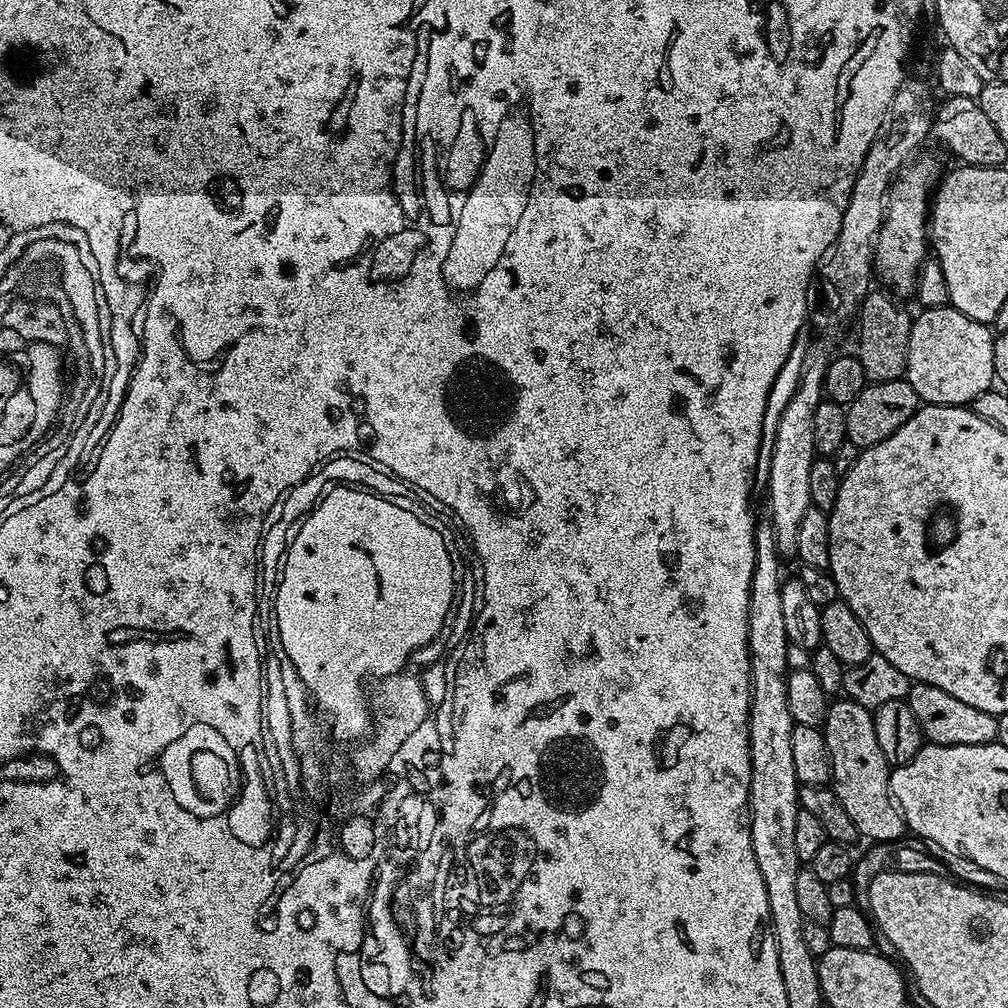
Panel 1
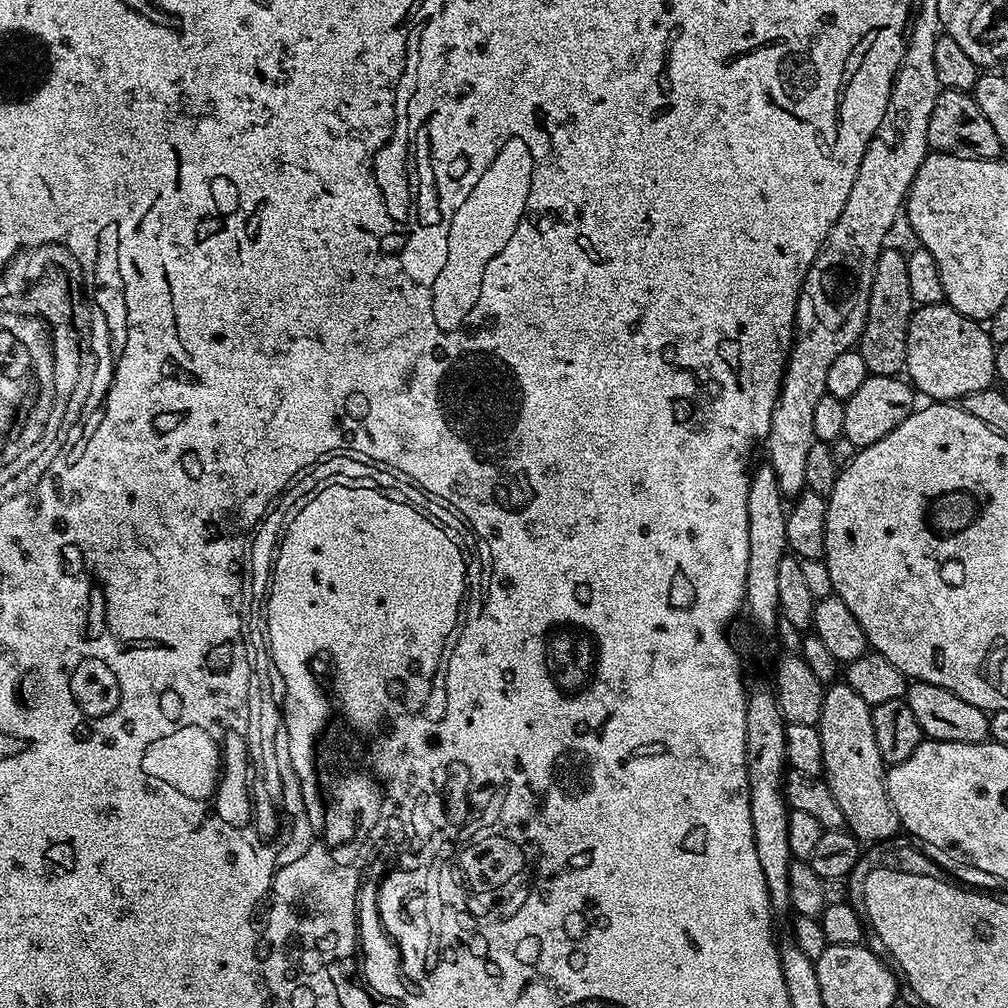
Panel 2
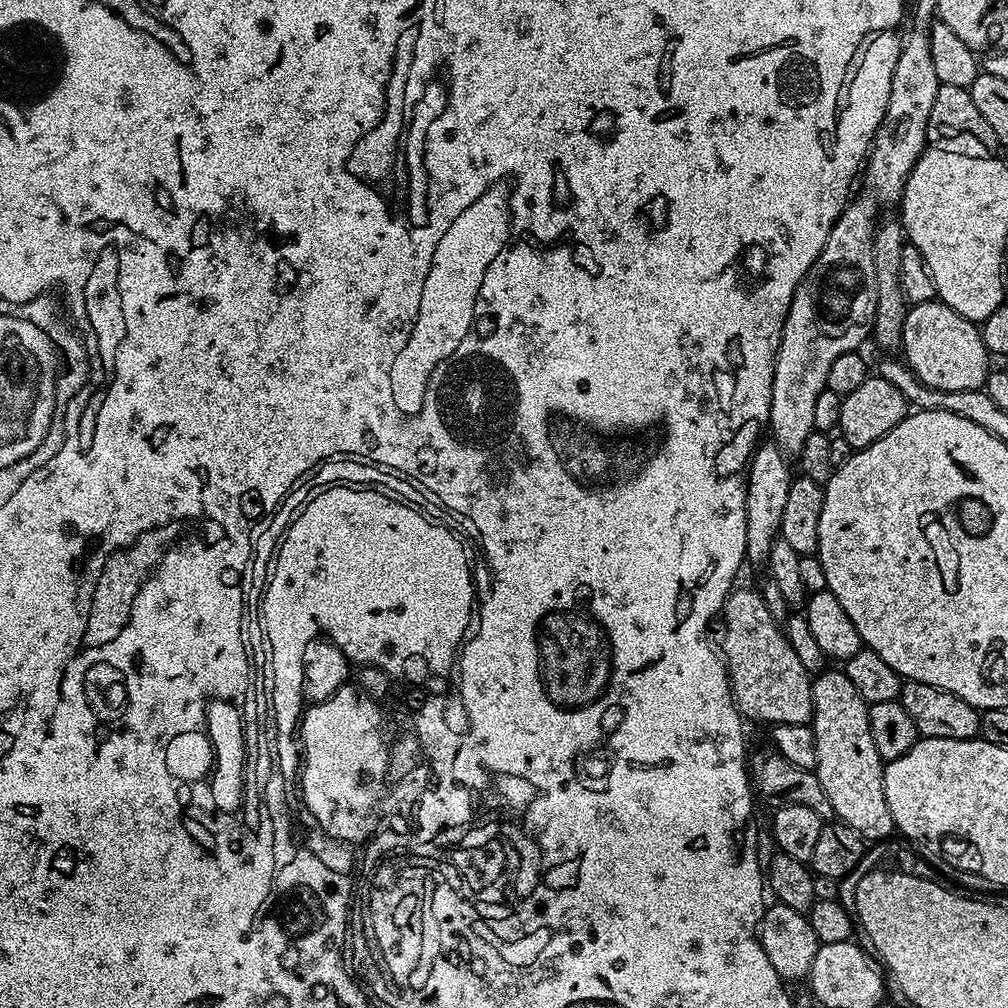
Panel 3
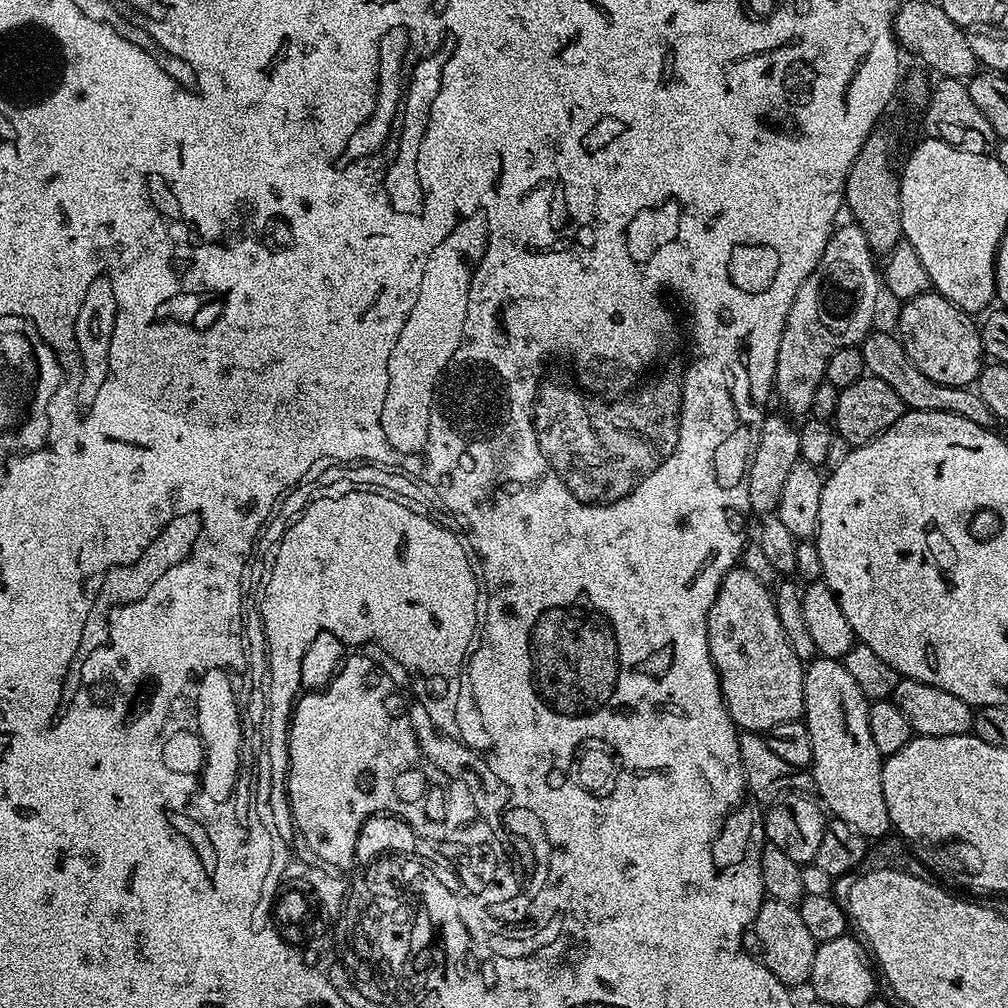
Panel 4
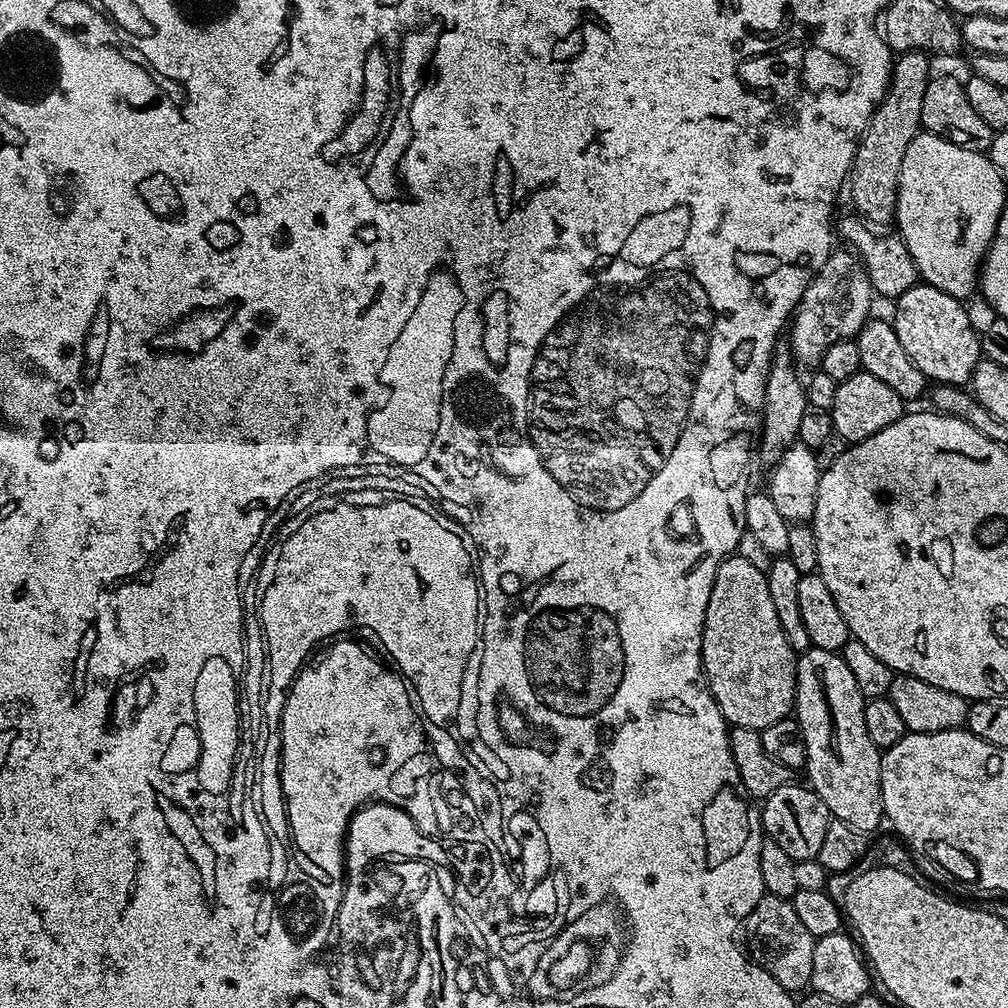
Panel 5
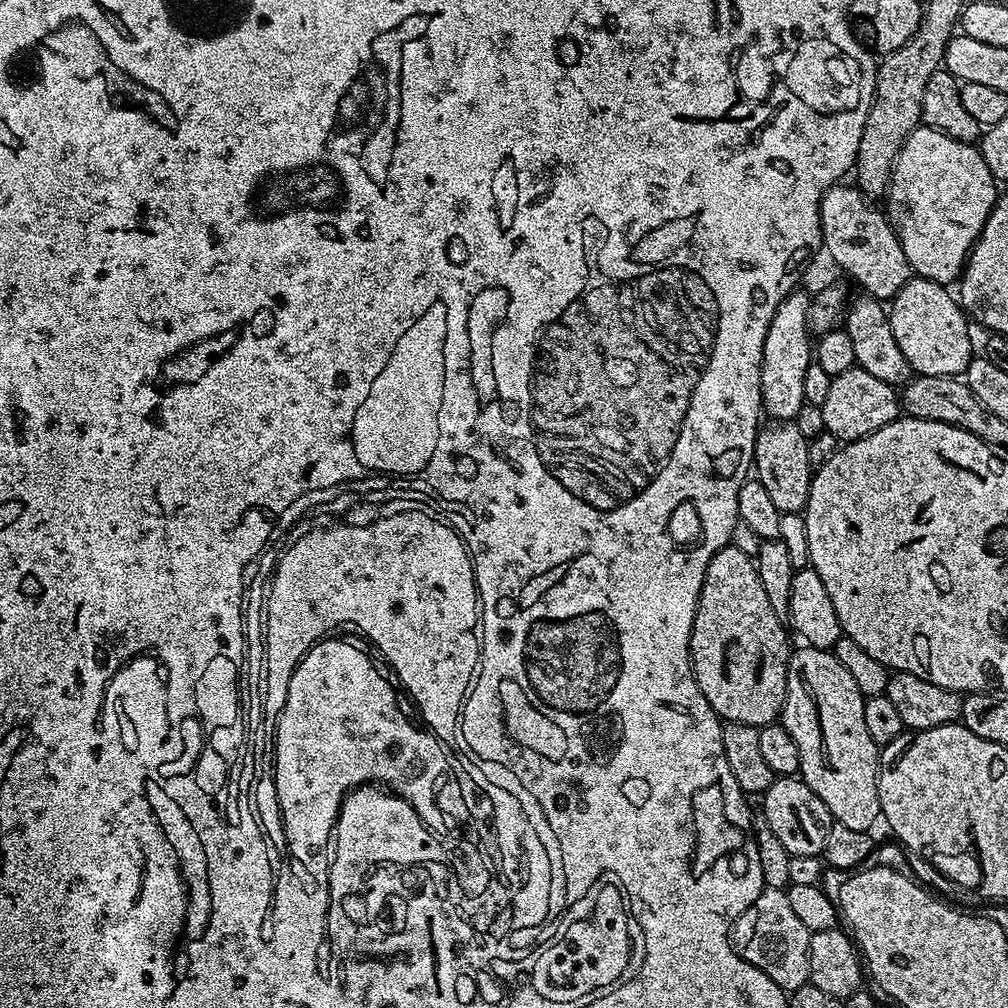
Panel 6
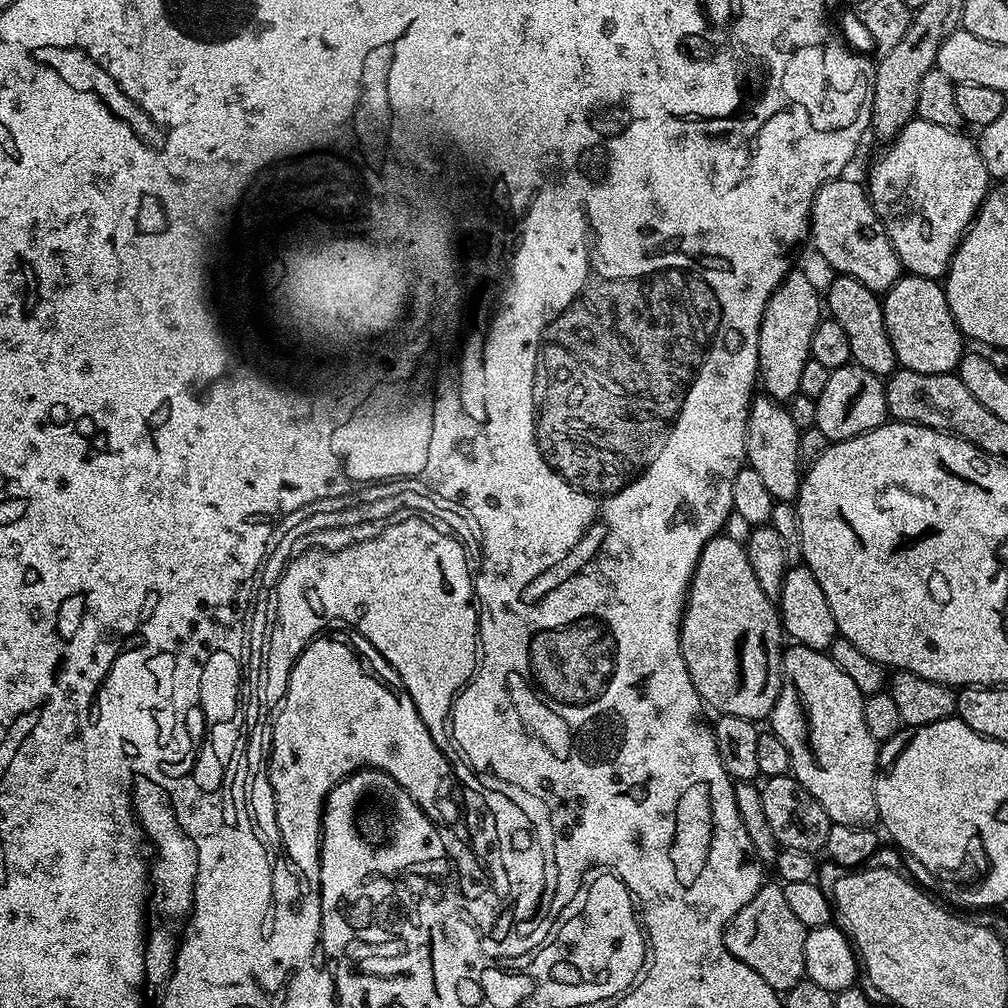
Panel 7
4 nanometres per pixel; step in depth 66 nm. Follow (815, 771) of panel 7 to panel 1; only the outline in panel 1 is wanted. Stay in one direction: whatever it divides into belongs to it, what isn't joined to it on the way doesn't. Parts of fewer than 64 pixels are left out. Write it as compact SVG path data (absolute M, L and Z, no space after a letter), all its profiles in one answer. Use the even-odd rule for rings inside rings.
M836 699L829 703L822 725L832 767L830 787L863 839L865 836L868 840L896 840L905 835L906 825L900 807L892 798L892 787L888 785L890 765L882 754L882 746L878 746L872 712L853 700Z

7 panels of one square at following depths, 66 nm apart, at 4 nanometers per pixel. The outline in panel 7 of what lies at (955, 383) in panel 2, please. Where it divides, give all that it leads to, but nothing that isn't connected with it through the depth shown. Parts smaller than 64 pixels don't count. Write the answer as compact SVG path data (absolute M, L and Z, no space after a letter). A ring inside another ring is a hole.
M901 275L900 281L886 293L883 293L884 321L886 334L890 338L890 346L896 355L899 367L909 368L918 374L942 374L943 372L955 373L960 367L960 359L966 355L965 337L960 335L960 328L950 312L946 302L943 287L933 277Z

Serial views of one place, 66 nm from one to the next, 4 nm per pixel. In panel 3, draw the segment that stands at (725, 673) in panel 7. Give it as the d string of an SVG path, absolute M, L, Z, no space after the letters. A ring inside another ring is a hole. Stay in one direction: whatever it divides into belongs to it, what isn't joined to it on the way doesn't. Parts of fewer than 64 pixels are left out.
M733 587L732 593L726 598L722 609L724 625L720 628L720 644L718 640L718 652L728 669L728 685L732 687L732 697L736 703L741 717L749 721L761 720L767 726L777 724L808 724L814 710L814 698L812 697L813 677L802 666L798 654L790 642L784 637L784 629L777 621L770 618L770 610L766 610L766 602L762 599L755 587Z

